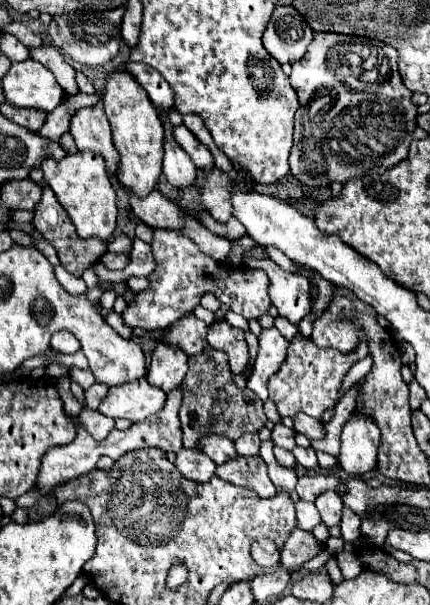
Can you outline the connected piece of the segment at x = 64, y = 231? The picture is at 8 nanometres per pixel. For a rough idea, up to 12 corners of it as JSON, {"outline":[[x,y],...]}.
{"outline":[[43,186],[35,228],[61,264],[81,276],[107,252],[107,242],[81,238]]}

